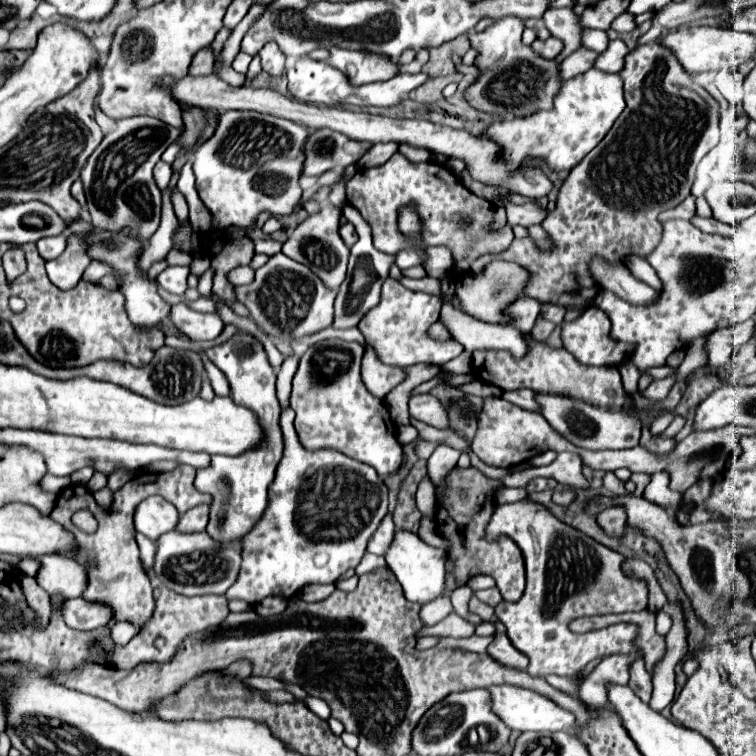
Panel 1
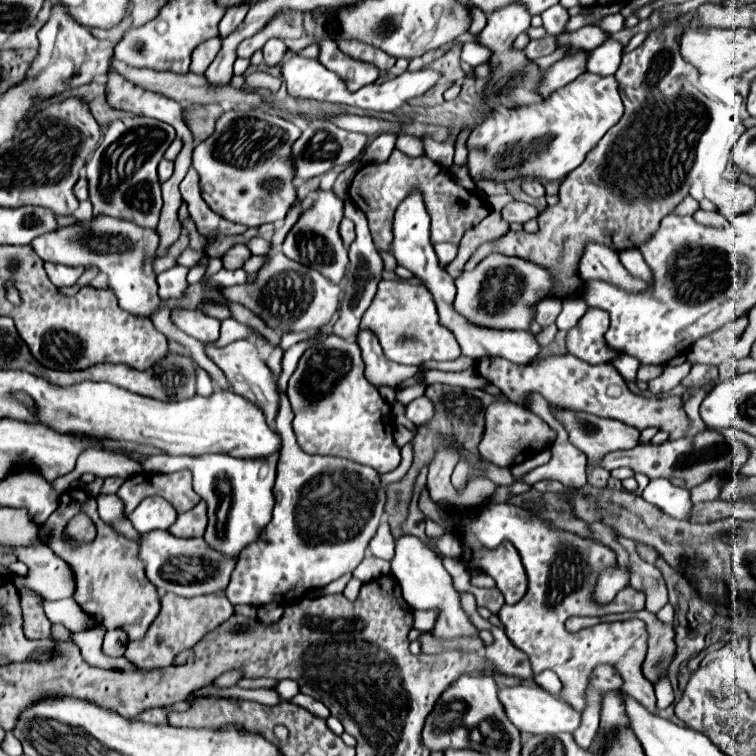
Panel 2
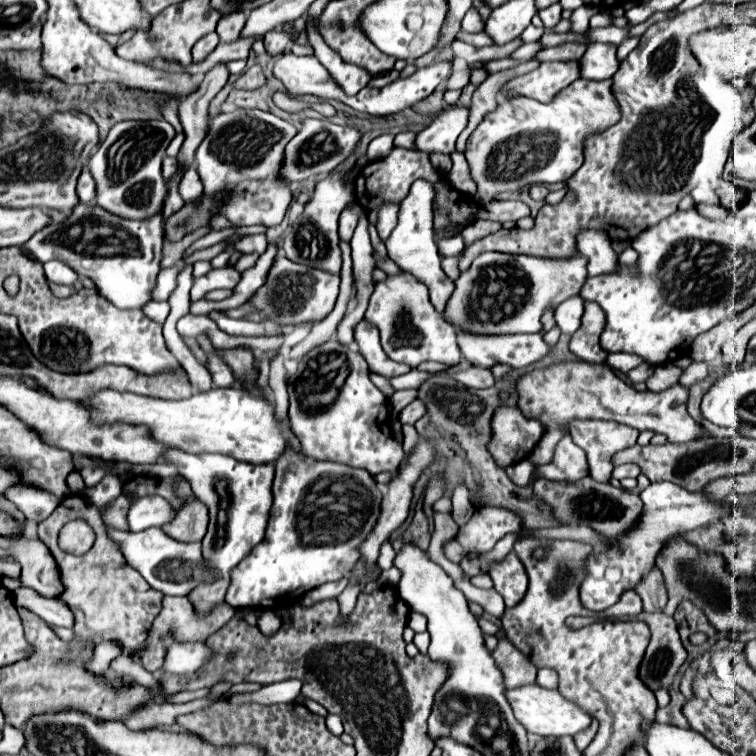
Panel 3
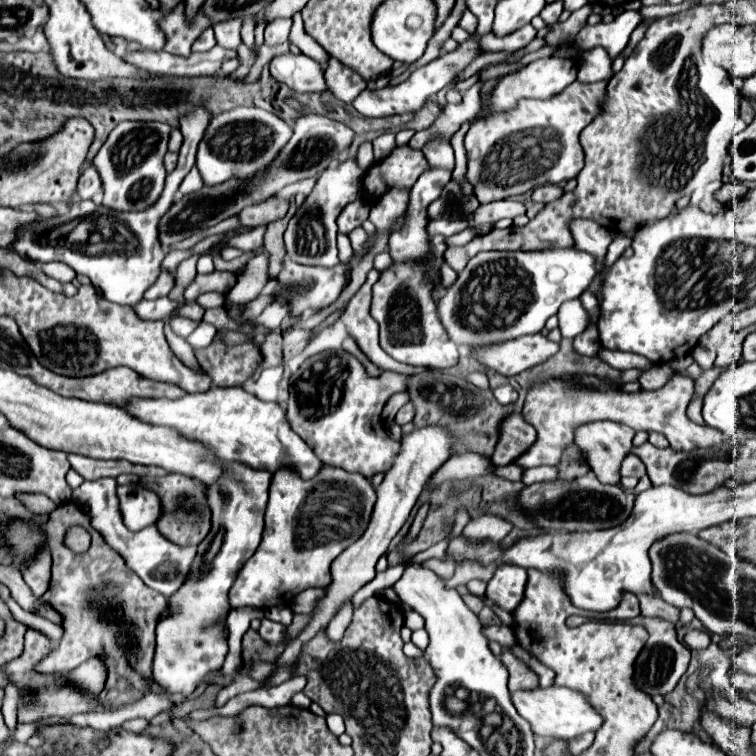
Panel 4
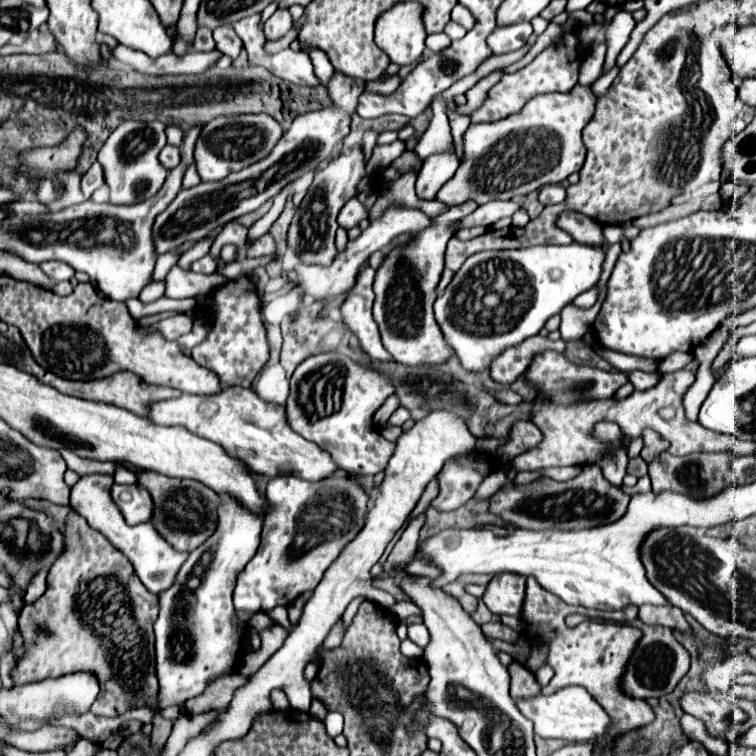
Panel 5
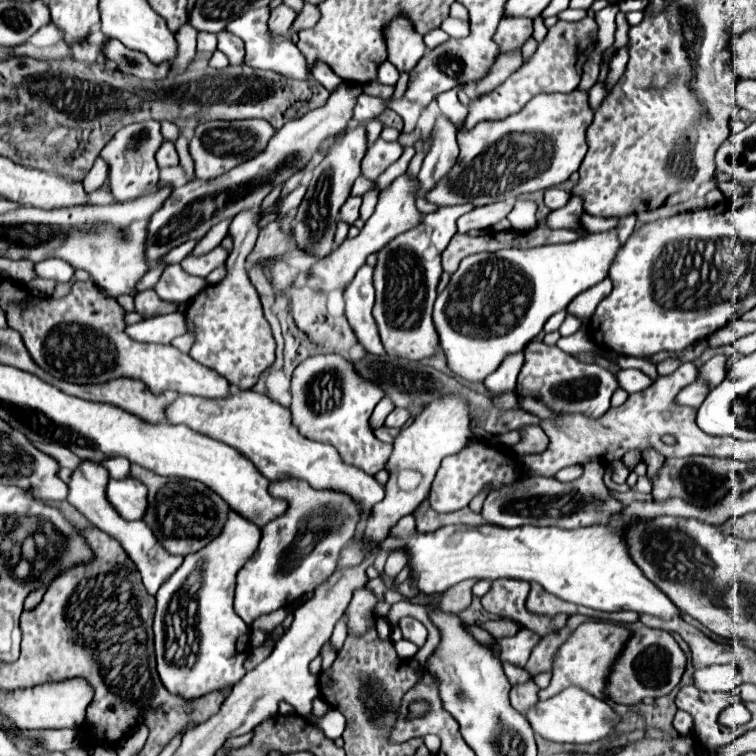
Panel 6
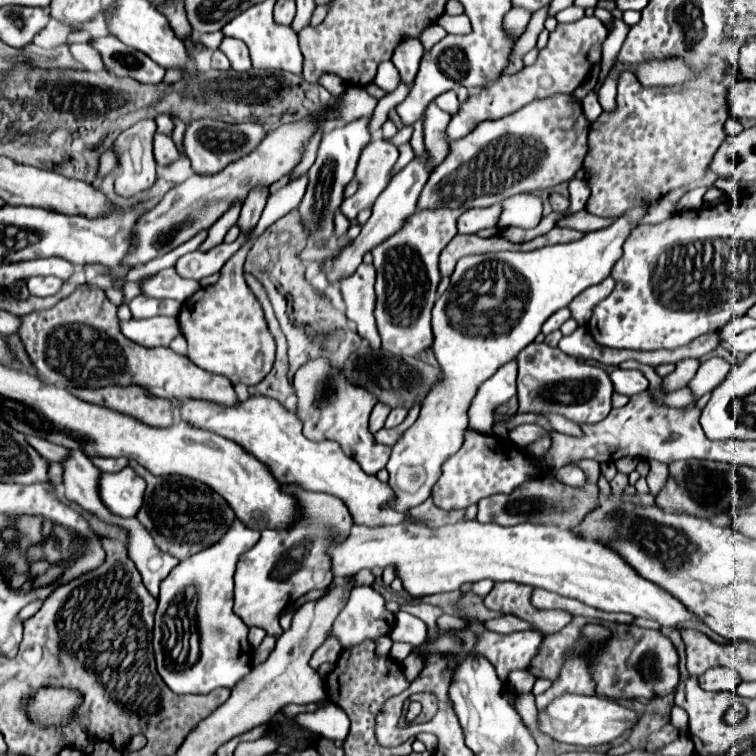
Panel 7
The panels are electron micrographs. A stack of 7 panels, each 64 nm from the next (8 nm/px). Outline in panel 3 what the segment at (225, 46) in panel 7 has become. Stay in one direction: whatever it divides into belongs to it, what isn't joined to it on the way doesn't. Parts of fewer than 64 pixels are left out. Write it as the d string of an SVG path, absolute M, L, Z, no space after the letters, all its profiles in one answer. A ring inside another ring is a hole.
M234 12L232 16L222 16L220 22L218 22L218 28L216 28L216 32L220 36L220 42L238 40L238 34L244 28L244 22L246 22L244 12Z

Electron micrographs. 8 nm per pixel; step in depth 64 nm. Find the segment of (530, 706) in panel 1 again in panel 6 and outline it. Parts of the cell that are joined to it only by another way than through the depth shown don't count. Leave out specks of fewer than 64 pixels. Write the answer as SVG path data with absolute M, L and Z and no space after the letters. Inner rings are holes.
M576 686L566 688L548 700L538 700L532 708L528 708L526 718L532 724L532 730L542 738L554 742L570 742L570 744L598 742L600 738L608 736L618 722L618 714L608 702L598 700Z

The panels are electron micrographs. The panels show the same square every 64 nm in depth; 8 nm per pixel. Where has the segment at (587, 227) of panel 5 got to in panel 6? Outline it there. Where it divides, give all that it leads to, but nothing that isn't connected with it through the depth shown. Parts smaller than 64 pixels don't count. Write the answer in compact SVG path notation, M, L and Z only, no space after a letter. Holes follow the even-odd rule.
M572 196L570 202L560 208L550 212L548 216L548 226L550 228L566 228L578 232L578 236L584 236L584 228L580 228L580 216L582 216L582 200L578 196Z

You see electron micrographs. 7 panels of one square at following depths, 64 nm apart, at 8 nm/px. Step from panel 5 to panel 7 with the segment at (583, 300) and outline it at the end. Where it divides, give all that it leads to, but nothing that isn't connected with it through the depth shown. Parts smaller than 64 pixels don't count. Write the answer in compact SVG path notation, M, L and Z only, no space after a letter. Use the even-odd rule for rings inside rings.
M606 278L602 280L600 284L588 288L588 292L580 292L580 296L576 296L576 300L572 300L572 304L568 306L571 311L572 318L574 318L578 325L585 325L588 323L592 316L593 308L604 300L614 288L614 280L612 278Z

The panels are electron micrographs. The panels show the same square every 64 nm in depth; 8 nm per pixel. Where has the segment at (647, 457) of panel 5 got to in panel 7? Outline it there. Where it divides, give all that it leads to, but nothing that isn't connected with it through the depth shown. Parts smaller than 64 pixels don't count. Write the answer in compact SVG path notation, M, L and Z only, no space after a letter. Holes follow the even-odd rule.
M648 460L648 464L650 464L650 472L648 472L646 480L648 480L648 486L650 486L650 494L656 496L662 490L664 482L666 482L666 474L668 474L666 470L668 470L668 466L660 464L658 460Z

